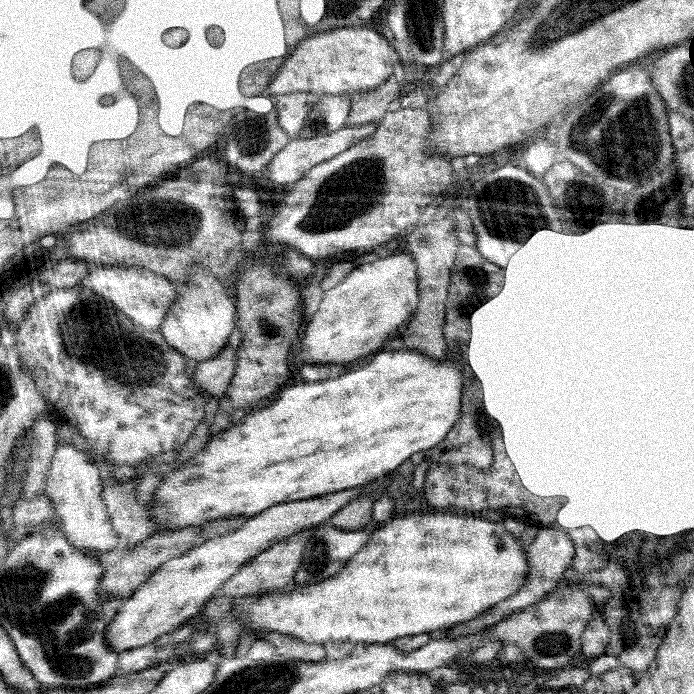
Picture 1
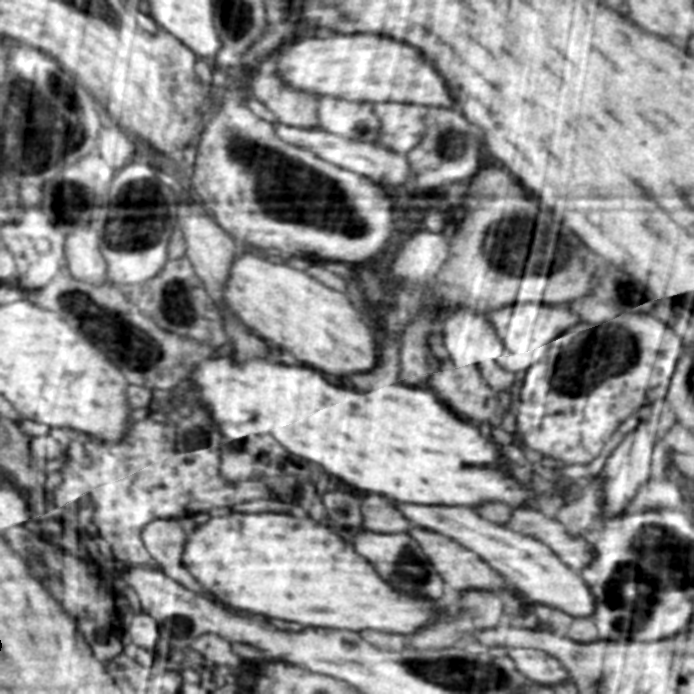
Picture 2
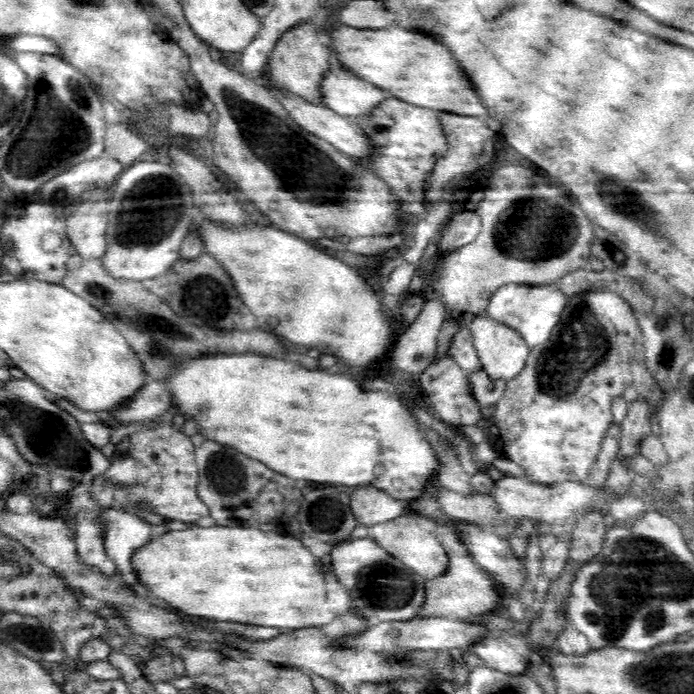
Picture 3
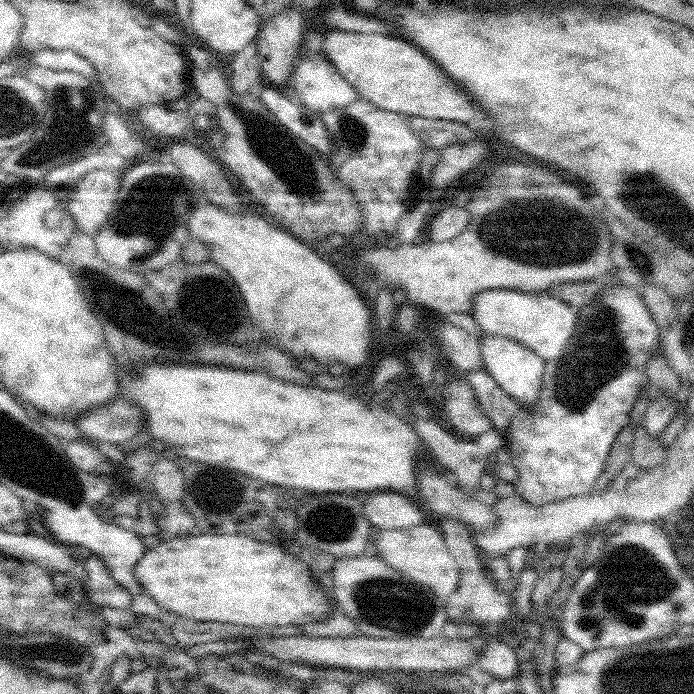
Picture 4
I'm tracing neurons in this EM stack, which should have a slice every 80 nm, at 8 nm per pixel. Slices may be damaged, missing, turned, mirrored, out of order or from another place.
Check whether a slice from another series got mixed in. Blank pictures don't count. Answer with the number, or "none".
none

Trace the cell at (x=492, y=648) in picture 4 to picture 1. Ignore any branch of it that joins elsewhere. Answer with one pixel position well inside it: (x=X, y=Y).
(x=180, y=686)

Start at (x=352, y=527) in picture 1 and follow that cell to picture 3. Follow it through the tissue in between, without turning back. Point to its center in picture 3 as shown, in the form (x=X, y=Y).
(x=371, y=508)

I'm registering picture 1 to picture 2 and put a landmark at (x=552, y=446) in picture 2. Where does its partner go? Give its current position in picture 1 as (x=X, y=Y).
(x=159, y=449)

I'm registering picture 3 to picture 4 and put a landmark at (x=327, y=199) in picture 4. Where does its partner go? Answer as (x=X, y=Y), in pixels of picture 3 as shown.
(x=337, y=196)

